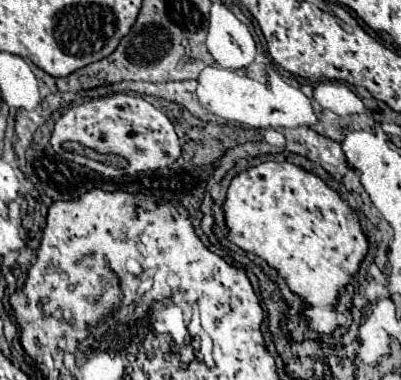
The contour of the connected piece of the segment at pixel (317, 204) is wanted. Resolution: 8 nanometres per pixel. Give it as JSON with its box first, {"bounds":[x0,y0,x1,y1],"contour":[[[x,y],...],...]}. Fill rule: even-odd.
{"bounds":[222,161,368,335],"contour":[[[264,161],[238,173],[228,185],[222,209],[228,227],[228,239],[240,249],[262,257],[272,269],[278,271],[288,289],[304,301],[302,315],[308,317],[306,327],[310,331],[318,335],[332,335],[336,327],[340,327],[338,311],[334,309],[340,289],[344,289],[354,279],[360,263],[368,255],[368,237],[362,231],[358,213],[318,175],[290,161]]]}

